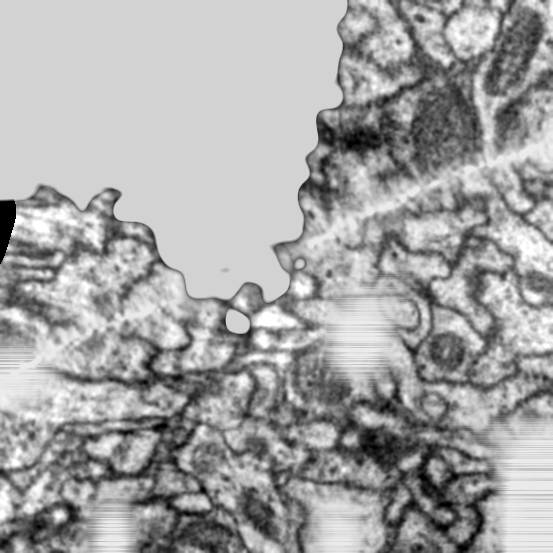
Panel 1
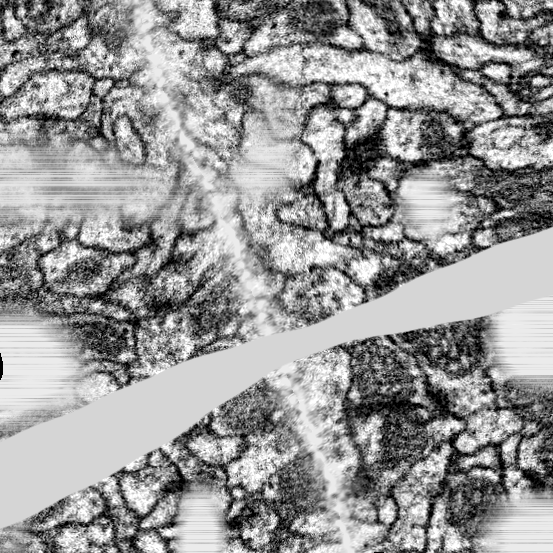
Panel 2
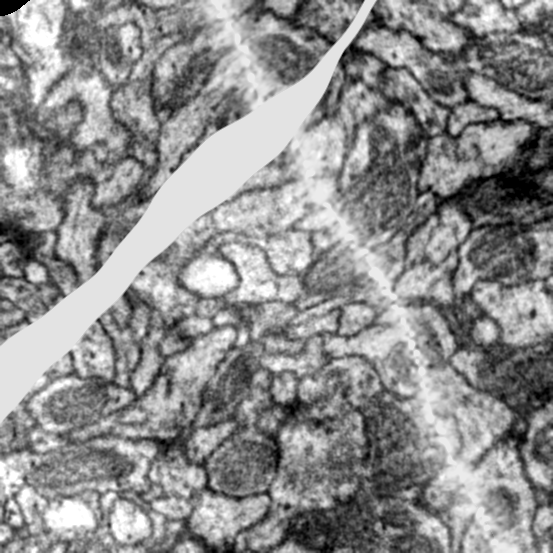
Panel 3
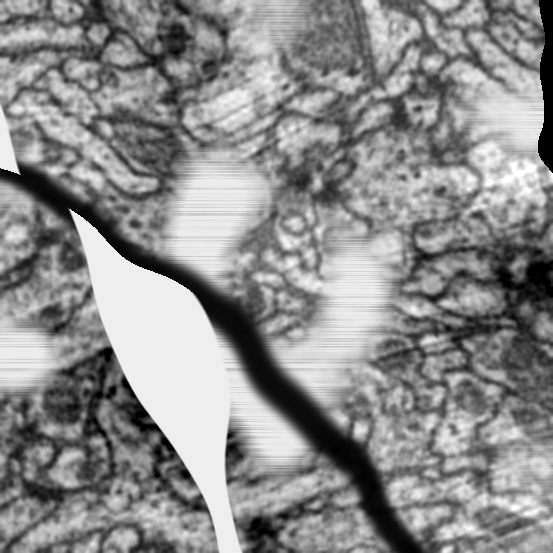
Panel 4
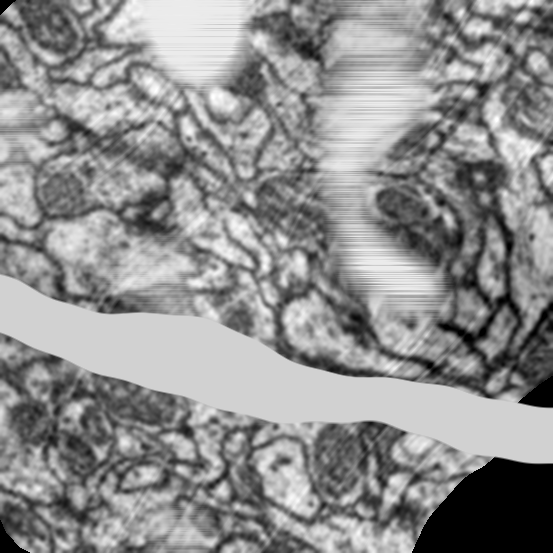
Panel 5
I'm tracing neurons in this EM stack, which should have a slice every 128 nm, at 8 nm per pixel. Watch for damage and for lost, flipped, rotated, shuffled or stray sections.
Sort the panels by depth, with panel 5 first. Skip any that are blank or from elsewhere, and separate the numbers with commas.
5, 3, 2, 4, 1

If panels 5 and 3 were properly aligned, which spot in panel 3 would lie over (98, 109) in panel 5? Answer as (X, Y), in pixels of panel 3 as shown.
(174, 402)

